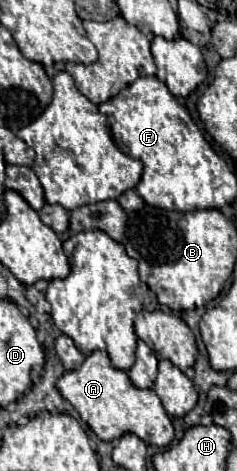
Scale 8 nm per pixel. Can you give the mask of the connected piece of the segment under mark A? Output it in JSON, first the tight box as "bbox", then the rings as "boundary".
{"bbox":[56,351,174,447],"boundary":[[[92,351],[80,369],[66,371],[56,385],[62,397],[74,405],[82,421],[86,421],[102,441],[114,441],[124,433],[134,433],[150,445],[166,447],[174,439],[172,421],[166,415],[158,395],[152,389],[134,387],[126,371],[110,365],[104,351]]]}

